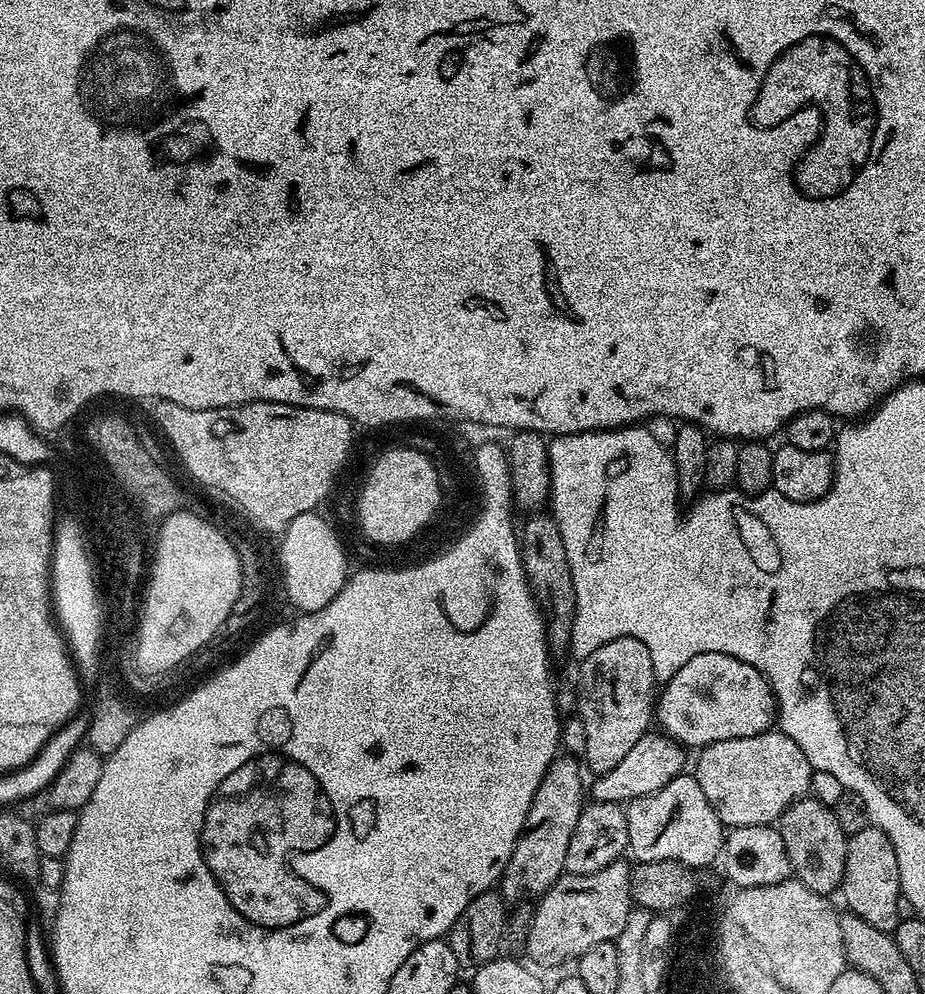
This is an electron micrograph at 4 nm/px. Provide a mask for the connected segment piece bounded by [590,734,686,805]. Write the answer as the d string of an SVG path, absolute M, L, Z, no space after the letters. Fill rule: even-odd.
M649 734L638 738L638 742L634 742L633 748L626 753L626 758L622 758L622 762L614 766L614 770L596 776L593 784L591 781L591 799L623 805L643 796L653 796L655 792L662 790L662 786L666 786L666 782L685 771L684 755L685 749L670 736Z

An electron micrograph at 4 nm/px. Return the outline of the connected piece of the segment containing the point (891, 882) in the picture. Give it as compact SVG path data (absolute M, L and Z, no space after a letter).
M869 826L851 833L848 836L846 850L846 870L842 893L847 911L853 912L862 922L870 922L874 930L895 933L900 924L898 918L898 898L900 891L900 859L890 838L884 831L875 826Z

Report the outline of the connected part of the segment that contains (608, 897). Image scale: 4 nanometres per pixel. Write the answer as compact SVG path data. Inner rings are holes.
M621 858L606 866L606 870L585 876L565 874L539 897L537 904L540 905L535 905L532 922L526 929L528 956L533 965L545 964L552 968L567 960L572 962L586 954L590 946L607 940L614 942L620 937L622 926L626 926L626 918L630 918L634 907L632 868L626 861Z

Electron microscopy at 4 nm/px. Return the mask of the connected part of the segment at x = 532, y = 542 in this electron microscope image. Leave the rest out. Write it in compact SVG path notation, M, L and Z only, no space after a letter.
M532 514L528 521L525 522L524 528L522 524L522 547L520 550L520 557L524 560L524 571L528 574L528 582L529 585L540 605L541 612L544 613L544 619L546 621L546 631L548 633L548 642L549 645L553 649L556 648L564 648L567 649L569 647L570 641L572 639L572 620L576 616L576 599L574 598L574 578L570 574L570 562L566 562L566 546L562 546L562 534L558 530L558 526L556 525L555 515L547 514L548 516L540 516L544 514Z

